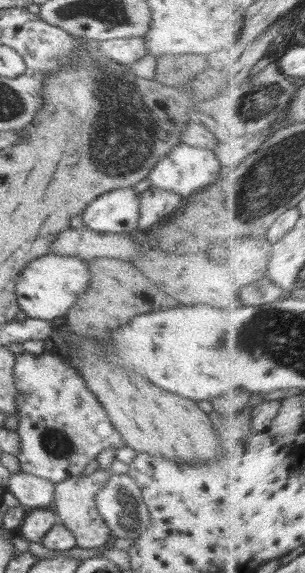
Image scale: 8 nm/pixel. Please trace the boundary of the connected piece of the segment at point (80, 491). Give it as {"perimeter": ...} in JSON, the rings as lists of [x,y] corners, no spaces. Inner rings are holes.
{"perimeter":[[[99,469],[88,477],[82,475],[81,477],[69,478],[55,485],[52,508],[56,513],[57,521],[74,534],[77,546],[81,549],[90,551],[103,549],[104,543],[112,537],[110,528],[105,524],[95,502],[95,495],[102,487],[106,487],[111,475],[111,470]]]}

